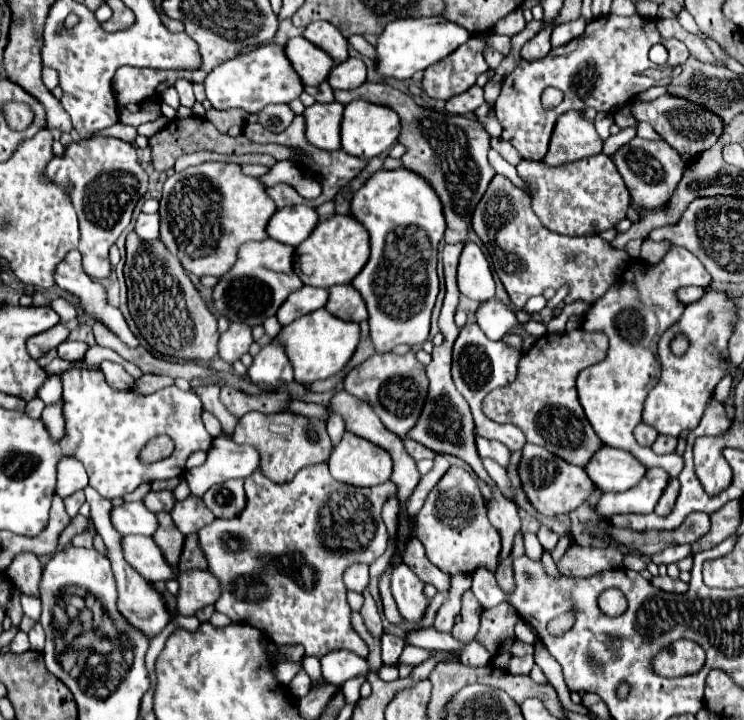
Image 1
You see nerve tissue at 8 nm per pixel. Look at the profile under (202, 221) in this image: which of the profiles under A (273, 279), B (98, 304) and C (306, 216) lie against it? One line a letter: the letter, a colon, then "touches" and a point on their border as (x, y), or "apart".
A: touches (238, 251)
B: apart
C: touches (267, 223)

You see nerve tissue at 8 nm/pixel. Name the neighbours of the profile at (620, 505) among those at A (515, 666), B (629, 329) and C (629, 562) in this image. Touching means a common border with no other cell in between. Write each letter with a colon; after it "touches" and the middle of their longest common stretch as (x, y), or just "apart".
A: apart
B: touches (660, 467)
C: apart

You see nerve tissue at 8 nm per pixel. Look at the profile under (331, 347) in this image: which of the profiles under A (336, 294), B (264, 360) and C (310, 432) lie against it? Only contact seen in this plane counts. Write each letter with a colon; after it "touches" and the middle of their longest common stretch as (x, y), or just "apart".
A: touches (340, 318)
B: touches (286, 356)
C: apart

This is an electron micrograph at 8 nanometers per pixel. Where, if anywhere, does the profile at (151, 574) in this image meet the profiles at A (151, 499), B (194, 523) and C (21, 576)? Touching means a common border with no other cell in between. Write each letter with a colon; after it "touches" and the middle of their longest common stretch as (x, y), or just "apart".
A: apart
B: apart
C: apart

